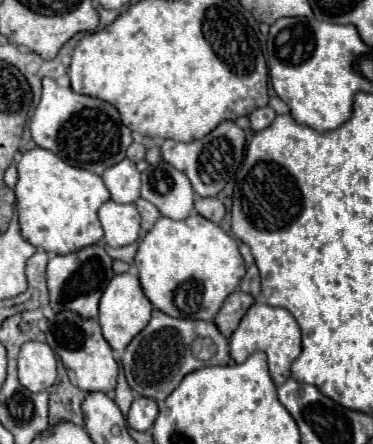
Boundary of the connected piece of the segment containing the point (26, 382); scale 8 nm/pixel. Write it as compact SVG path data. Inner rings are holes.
M25 342L19 352L19 382L29 392L41 392L53 386L57 376L57 360L49 344Z

